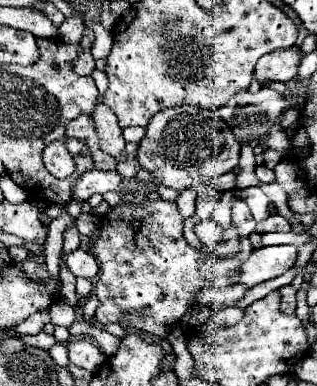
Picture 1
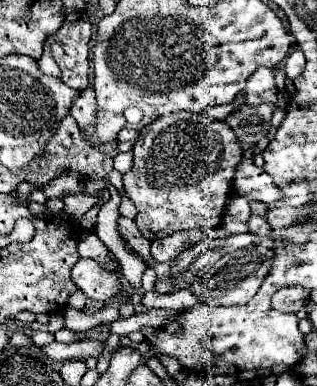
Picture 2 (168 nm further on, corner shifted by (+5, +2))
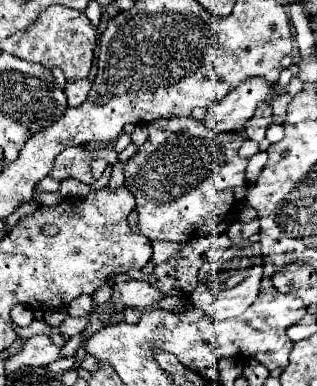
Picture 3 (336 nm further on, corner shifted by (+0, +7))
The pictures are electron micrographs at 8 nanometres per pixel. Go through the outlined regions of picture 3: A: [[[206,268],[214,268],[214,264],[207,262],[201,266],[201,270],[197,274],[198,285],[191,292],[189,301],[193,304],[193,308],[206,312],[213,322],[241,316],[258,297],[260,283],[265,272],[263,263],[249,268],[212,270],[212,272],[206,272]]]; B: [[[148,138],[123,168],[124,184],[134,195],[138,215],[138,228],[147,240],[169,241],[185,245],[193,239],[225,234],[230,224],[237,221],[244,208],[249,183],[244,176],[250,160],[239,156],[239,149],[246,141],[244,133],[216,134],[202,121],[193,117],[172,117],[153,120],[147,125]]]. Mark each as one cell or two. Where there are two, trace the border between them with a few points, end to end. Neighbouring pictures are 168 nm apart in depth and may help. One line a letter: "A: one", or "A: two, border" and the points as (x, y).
A: one
B: one

